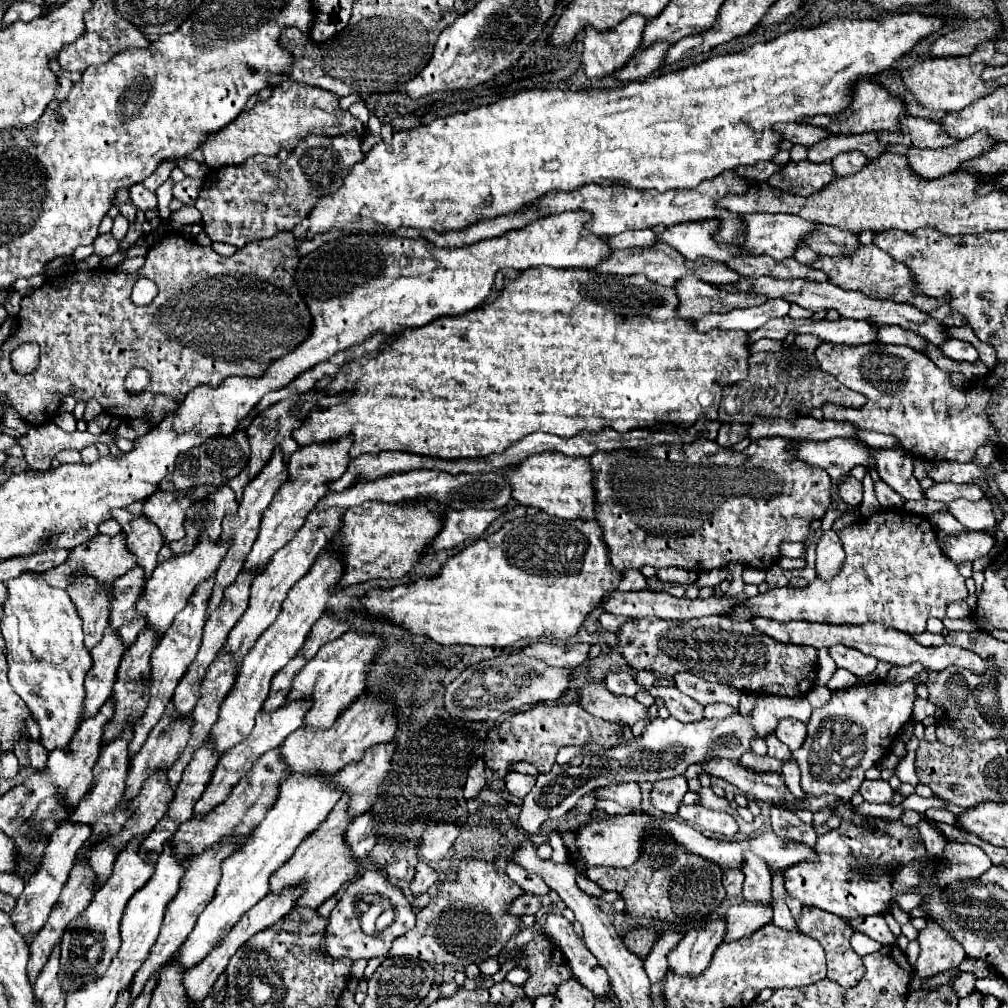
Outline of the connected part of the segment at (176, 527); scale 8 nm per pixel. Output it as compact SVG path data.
M203 486L203 488L189 488L187 492L161 492L157 490L155 496L149 496L143 500L143 516L151 520L165 544L175 542L185 536L183 530L183 520L185 520L185 510L195 502L213 492L215 486Z

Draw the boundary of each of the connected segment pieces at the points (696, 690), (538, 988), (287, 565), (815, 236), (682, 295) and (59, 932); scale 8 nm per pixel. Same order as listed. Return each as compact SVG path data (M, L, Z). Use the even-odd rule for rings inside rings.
M689 672L683 674L675 674L675 686L691 696L693 700L699 700L701 704L715 704L715 702L725 702L731 706L739 704L739 696L741 692L737 688L731 688L727 684L711 684L699 676L691 676Z
M539 936L527 942L521 952L525 952L525 956L521 958L519 966L531 970L531 976L523 984L523 990L533 1000L541 994L555 992L561 982L573 976L561 948L547 936Z
M341 508L309 512L305 524L299 528L299 532L293 536L293 540L289 540L281 550L277 550L273 554L271 562L263 568L263 572L259 572L259 576L255 576L255 584L251 584L251 598L249 598L247 612L239 618L235 628L229 632L229 638L223 644L223 652L219 652L219 654L229 654L235 660L243 660L243 656L257 642L257 638L275 622L275 618L281 610L281 604L287 598L287 592L293 588L293 584L297 580L301 580L307 574L307 570L313 566L317 556L327 546L329 538L339 530L343 512L345 510L341 510Z
M817 224L817 230L811 232L811 236L807 236L805 244L811 250L815 250L817 254L829 254L829 256L837 256L837 254L849 256L859 246L857 234L839 230L839 228L831 228L827 224Z
M685 276L683 280L677 280L673 288L679 298L677 312L689 320L699 320L707 312L729 312L735 308L755 306L763 300L753 292L729 292L717 288L697 276Z
M79 852L77 862L75 862L75 866L73 866L73 870L71 870L71 874L69 874L67 886L63 888L63 892L61 892L61 896L59 896L55 908L51 910L51 914L49 914L49 918L47 918L47 922L45 922L45 926L39 930L39 934L33 938L33 942L31 942L31 946L29 946L31 956L29 956L29 964L27 964L27 978L29 978L31 984L35 984L35 980L37 980L37 976L39 976L39 972L41 972L41 968L43 968L45 962L49 960L49 954L51 954L51 950L55 948L55 944L61 940L61 936L63 936L67 924L69 924L73 918L77 918L79 912L83 912L83 908L87 908L87 904L91 902L93 892L97 890L97 888L93 886L93 880L95 880L95 874L91 872L91 868L89 868L87 864L83 864L83 856L81 856L81 852Z

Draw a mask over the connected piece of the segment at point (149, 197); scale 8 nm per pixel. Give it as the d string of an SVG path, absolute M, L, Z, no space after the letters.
M135 184L129 188L129 196L133 200L133 204L139 210L149 210L149 208L157 208L157 198L155 192L149 192L143 184Z

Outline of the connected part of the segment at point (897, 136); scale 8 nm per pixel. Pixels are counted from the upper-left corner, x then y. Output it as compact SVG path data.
M903 116L901 128L907 128L907 134L903 132L877 132L877 136L883 140L883 144L903 144L913 148L945 148L955 144L953 138L949 138L941 126L933 120L915 118L915 116Z

